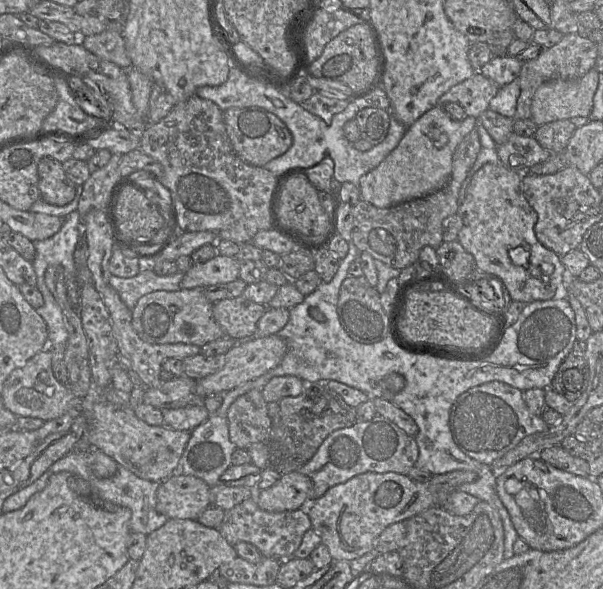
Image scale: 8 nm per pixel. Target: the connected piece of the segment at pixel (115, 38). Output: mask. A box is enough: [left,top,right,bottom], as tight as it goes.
[81,21,133,69]

